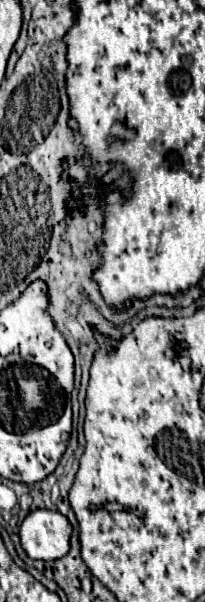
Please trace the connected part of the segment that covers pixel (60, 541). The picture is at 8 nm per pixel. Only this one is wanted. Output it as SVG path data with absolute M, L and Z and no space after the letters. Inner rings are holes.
M50 509L32 511L20 525L22 549L30 559L54 561L68 553L72 527L68 519Z

